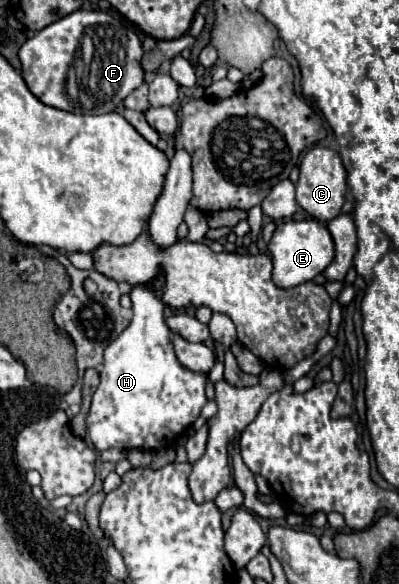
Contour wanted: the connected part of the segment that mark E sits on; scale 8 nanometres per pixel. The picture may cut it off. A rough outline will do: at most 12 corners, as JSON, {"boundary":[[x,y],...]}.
{"boundary":[[286,219],[268,243],[274,285],[314,279],[334,257],[318,221]]}

